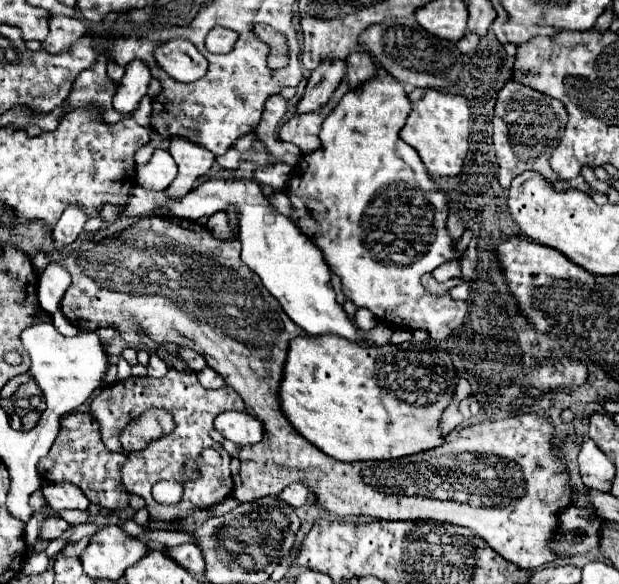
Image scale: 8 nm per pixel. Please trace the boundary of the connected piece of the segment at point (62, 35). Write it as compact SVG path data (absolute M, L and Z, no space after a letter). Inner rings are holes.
M51 16L49 20L49 36L41 42L43 50L49 54L59 54L67 50L71 42L85 36L85 26L81 20L67 18L67 16Z

